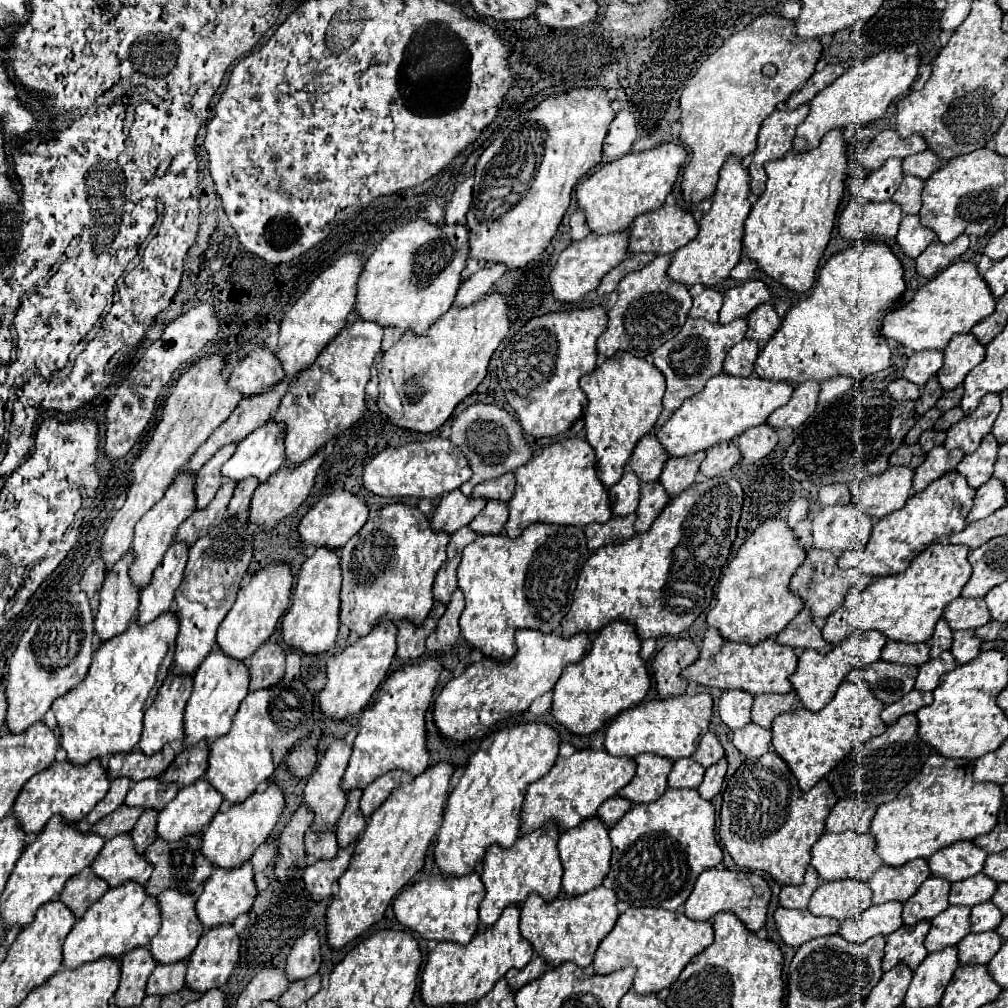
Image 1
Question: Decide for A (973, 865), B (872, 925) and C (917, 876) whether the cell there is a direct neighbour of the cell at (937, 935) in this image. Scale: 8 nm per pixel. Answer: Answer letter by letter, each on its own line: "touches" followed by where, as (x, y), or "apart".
A: apart
B: apart
C: apart

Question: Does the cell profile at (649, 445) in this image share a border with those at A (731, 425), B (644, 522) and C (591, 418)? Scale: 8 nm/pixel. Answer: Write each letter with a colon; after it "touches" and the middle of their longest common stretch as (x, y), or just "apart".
A: touches (660, 444)
B: touches (650, 482)
C: touches (636, 444)

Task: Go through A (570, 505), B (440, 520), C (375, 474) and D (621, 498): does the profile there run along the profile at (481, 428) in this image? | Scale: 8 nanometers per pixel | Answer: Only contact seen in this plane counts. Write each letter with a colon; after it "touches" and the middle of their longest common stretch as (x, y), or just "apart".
A: touches (523, 464)
B: touches (463, 493)
C: touches (465, 458)
D: apart

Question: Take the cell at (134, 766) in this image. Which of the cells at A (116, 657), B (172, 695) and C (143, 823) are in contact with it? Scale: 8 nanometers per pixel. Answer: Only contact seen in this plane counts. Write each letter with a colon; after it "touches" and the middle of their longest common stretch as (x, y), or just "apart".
A: touches (120, 752)
B: touches (156, 752)
C: apart

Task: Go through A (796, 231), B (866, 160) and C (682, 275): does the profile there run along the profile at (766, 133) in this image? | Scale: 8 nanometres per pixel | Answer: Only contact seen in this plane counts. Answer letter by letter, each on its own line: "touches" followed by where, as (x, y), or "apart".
A: touches (765, 172)
B: apart
C: touches (749, 183)

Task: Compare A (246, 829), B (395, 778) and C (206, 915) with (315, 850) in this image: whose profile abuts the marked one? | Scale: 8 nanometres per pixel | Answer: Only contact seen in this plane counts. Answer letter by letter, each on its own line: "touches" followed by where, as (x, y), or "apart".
A: apart
B: apart
C: apart

